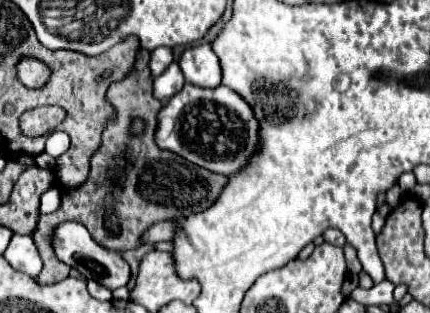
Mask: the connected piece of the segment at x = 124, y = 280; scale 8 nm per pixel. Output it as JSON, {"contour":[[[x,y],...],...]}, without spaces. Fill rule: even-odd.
{"contour":[[[64,222],[64,224],[60,224],[54,230],[52,242],[54,242],[56,256],[62,262],[66,262],[68,266],[76,268],[84,278],[96,280],[96,282],[100,282],[102,286],[106,286],[110,290],[116,290],[116,288],[128,284],[128,280],[130,280],[130,266],[128,266],[128,262],[118,252],[112,252],[112,250],[96,244],[96,240],[92,240],[90,232],[82,224],[78,224],[78,222]]]}

